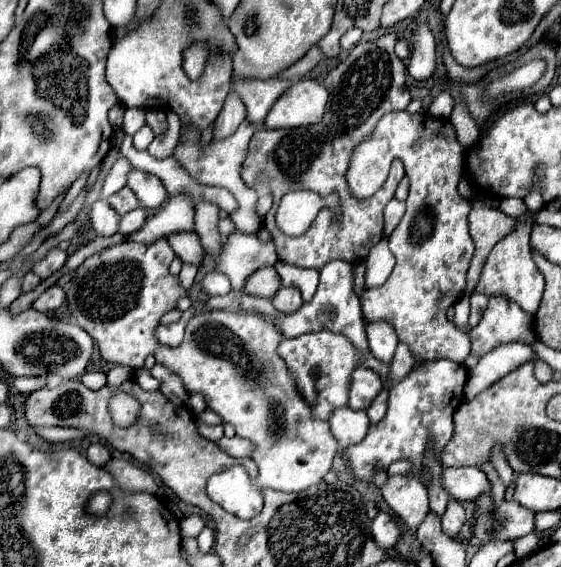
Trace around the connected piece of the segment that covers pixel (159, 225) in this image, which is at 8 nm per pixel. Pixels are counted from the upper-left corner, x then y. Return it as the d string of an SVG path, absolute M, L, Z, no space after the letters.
M177 193L171 195L167 205L149 217L145 227L137 233L128 235L127 241L155 243L157 239L165 239L171 233L193 231L195 229L195 203L189 195Z

